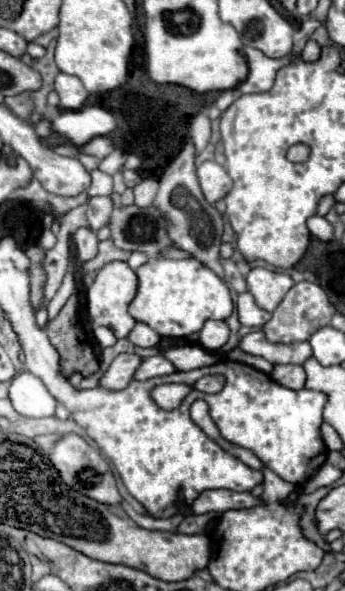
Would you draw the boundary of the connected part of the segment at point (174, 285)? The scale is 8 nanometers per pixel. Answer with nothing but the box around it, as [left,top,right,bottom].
[128,258,234,338]

